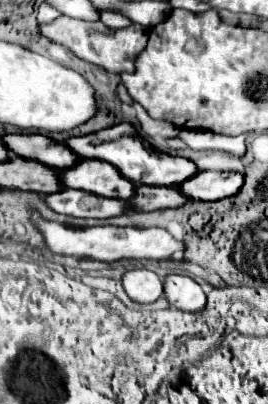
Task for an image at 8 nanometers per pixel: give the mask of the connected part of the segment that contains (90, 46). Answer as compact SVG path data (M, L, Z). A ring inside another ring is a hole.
M59 16L51 24L43 24L41 34L51 38L57 44L67 46L75 56L115 74L135 72L135 56L139 56L147 46L147 28L143 28L141 24L131 24L121 30L111 30L101 20L85 22L85 20L75 20L69 16Z

